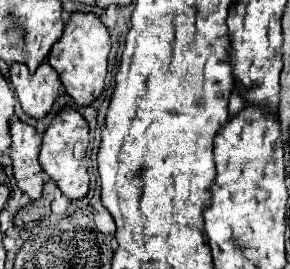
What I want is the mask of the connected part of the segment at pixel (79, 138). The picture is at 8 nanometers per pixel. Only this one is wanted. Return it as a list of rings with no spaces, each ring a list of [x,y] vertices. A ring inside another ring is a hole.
[[[65,106],[57,112],[57,116],[53,118],[53,122],[49,124],[49,128],[45,130],[45,136],[43,136],[39,162],[41,162],[43,170],[49,174],[49,178],[57,180],[57,186],[61,188],[61,192],[71,200],[85,198],[87,190],[89,190],[89,174],[85,168],[87,144],[89,144],[89,124],[71,106]]]

